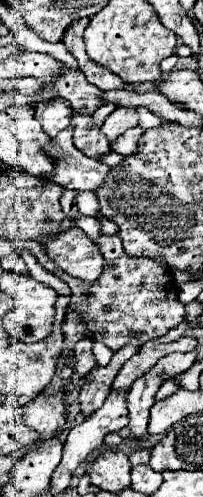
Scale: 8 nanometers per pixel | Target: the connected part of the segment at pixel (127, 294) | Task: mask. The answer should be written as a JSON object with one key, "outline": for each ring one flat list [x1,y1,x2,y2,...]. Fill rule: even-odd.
{"outline":[[102,235,96,245,104,255,104,277,100,277,100,281,96,283,84,283,60,271,48,259,40,243,20,243,20,247,28,249,44,269,58,275,72,289,72,301,62,325,62,331,66,335,64,343,70,353,74,349,74,343,84,337,94,341,108,341,108,347,116,351,124,347,132,335,140,335,140,341,144,343,146,339,162,337,166,331,178,327,186,319,184,305,178,301,178,285,162,265,154,263,148,257,130,257,122,247,120,237]]}

